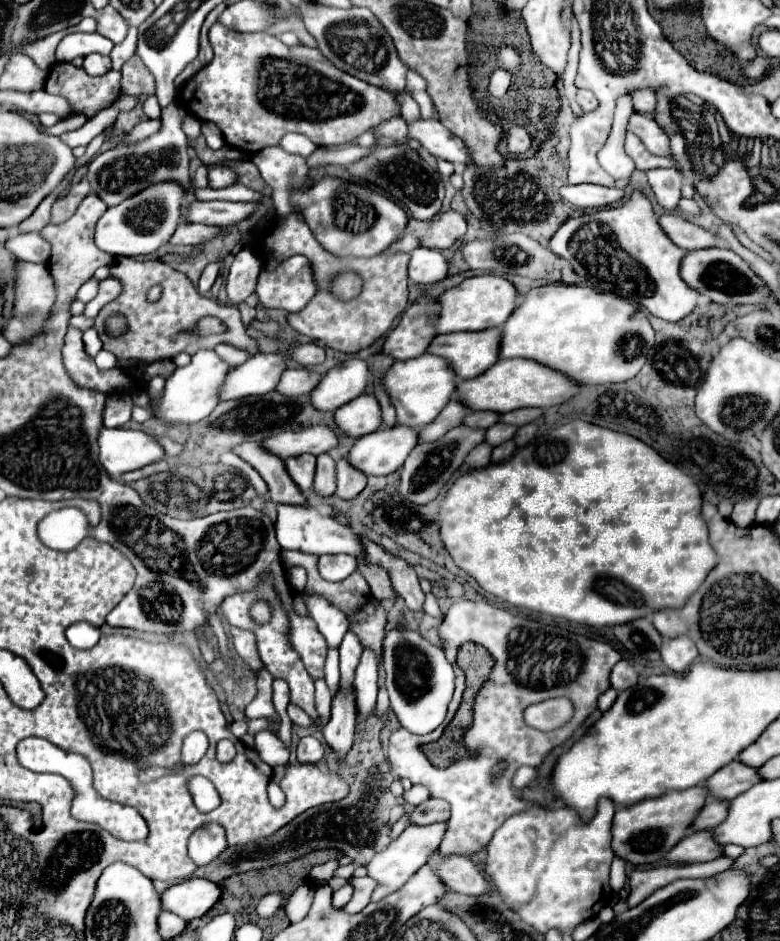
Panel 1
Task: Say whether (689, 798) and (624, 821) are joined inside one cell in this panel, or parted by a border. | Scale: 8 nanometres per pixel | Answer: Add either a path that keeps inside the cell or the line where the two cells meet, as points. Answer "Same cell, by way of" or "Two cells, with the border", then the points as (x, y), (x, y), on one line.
Same cell, by way of (681, 815)

